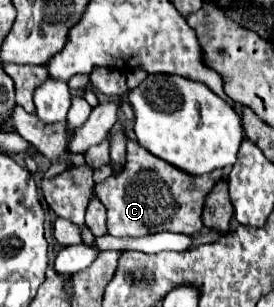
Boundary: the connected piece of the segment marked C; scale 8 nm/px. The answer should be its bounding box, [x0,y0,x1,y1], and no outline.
[97,139,229,237]

